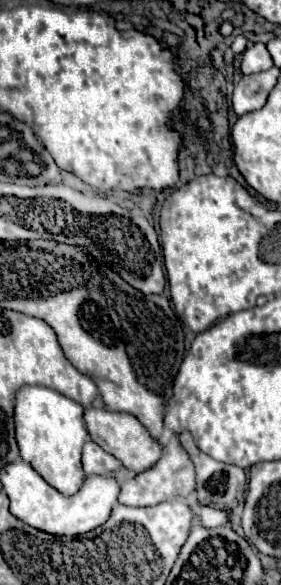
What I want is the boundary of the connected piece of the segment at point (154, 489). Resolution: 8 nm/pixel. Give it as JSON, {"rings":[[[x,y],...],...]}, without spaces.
{"rings":[[[172,437],[168,441],[160,461],[152,469],[134,475],[132,479],[128,479],[122,485],[118,501],[122,505],[130,505],[130,507],[148,507],[148,505],[158,505],[158,503],[172,499],[172,497],[188,499],[194,493],[194,485],[196,485],[196,479],[194,479],[194,473],[192,473],[192,461],[188,461],[188,455],[184,453],[184,449],[180,449],[178,439]]]}

